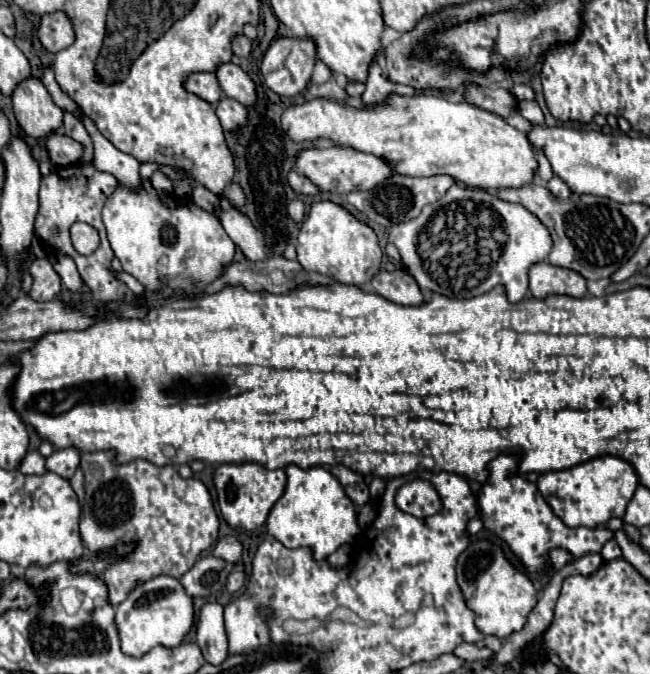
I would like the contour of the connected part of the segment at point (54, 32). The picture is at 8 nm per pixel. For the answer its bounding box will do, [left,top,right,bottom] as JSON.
[36,11,74,53]

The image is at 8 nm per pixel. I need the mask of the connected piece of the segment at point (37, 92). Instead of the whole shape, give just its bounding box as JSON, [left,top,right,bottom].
[12,77,64,137]

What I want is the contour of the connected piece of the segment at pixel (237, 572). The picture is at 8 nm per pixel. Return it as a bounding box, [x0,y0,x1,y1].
[226,563,244,595]

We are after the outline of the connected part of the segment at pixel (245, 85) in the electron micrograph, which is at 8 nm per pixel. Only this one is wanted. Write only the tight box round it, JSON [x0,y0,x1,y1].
[216,63,258,107]

